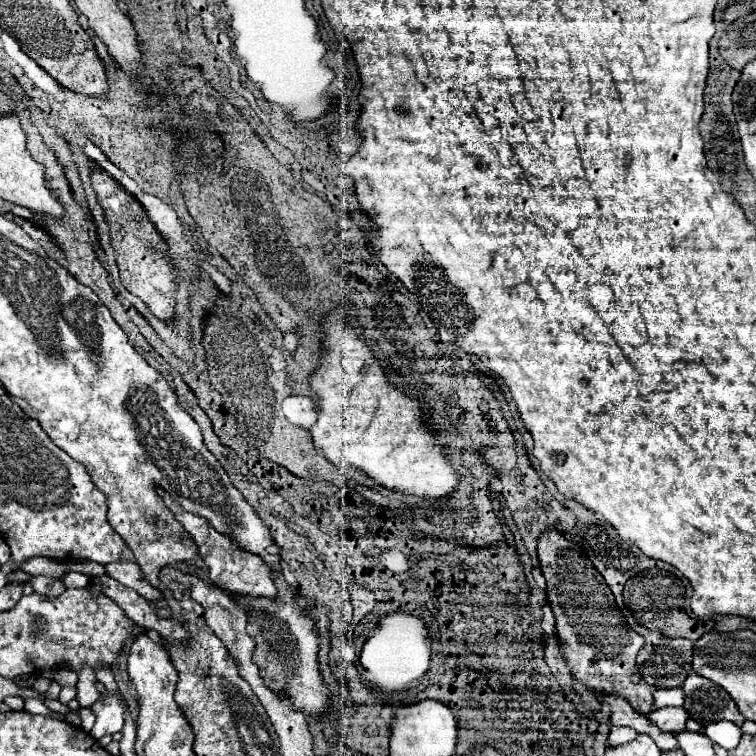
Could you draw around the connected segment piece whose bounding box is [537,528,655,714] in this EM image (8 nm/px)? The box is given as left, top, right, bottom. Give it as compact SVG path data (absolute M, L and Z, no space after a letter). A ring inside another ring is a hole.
M547 528L545 532L541 532L539 536L539 544L537 544L537 554L539 554L539 564L541 564L541 572L547 580L547 598L551 604L551 610L555 614L557 620L557 634L563 640L561 642L561 650L567 658L567 666L571 668L573 676L583 682L585 686L589 686L591 690L603 690L607 694L613 696L621 696L625 698L635 710L641 710L643 714L647 714L651 710L653 704L653 686L645 684L643 680L639 680L637 684L631 680L631 676L637 672L637 654L643 648L643 636L639 636L637 632L633 632L631 628L627 628L625 618L621 616L613 592L609 590L609 586L605 584L603 576L595 570L595 566L591 564L591 560L587 558L587 554L575 546L573 542L569 542L559 530L555 528Z

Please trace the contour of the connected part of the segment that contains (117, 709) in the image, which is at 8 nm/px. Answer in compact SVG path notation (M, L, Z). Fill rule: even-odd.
M101 692L99 700L91 706L95 714L95 726L91 730L91 736L99 740L105 734L115 734L121 732L125 726L125 712L127 712L127 700L121 698L115 692Z

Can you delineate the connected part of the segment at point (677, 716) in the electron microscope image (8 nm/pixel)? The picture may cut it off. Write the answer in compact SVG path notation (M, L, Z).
M661 708L655 710L651 714L651 720L659 726L661 732L669 732L669 734L677 734L685 728L689 714L683 708Z

